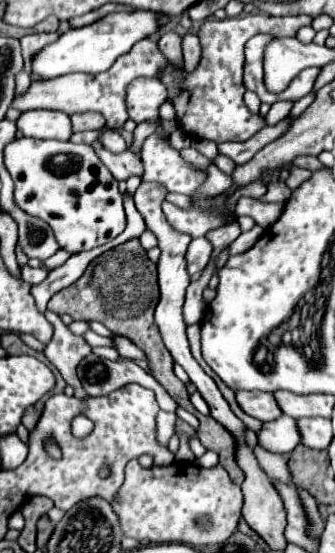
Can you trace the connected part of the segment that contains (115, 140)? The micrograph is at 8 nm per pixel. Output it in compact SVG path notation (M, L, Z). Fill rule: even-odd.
M115 129L103 131L103 133L97 137L97 141L99 141L107 151L111 151L111 153L115 153L115 155L117 155L117 153L123 153L123 151L127 149L123 135L117 133Z

